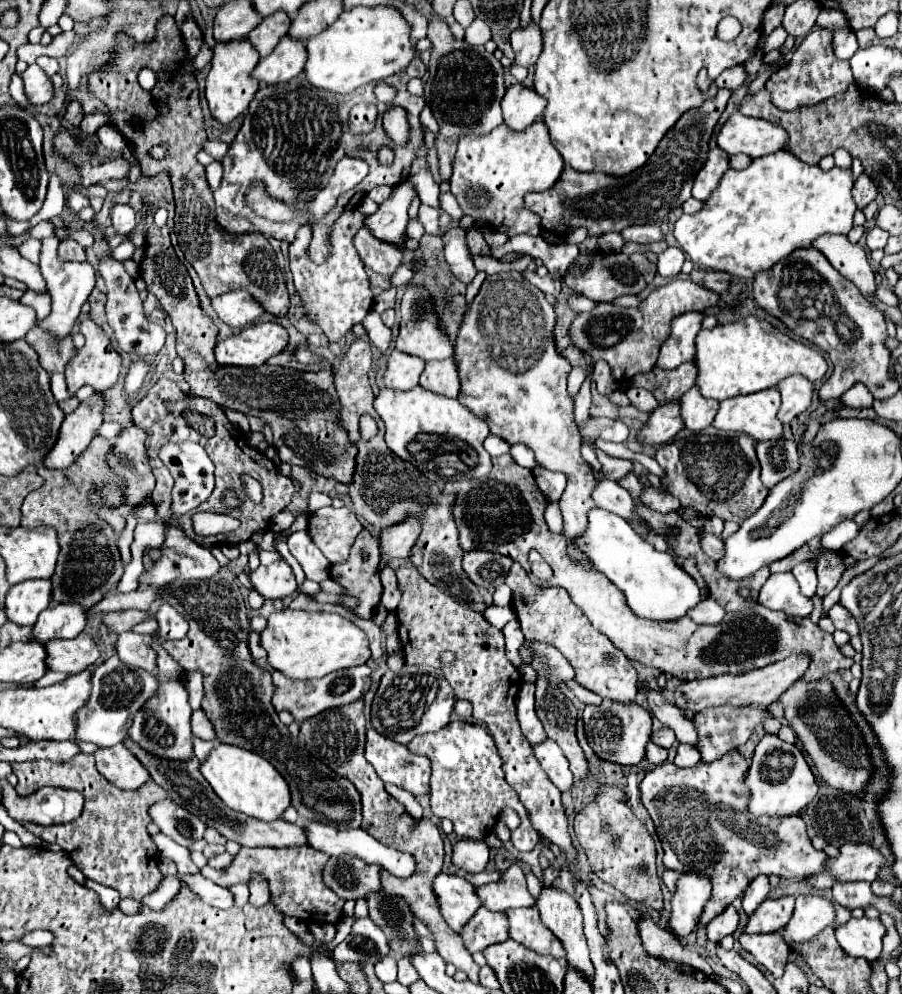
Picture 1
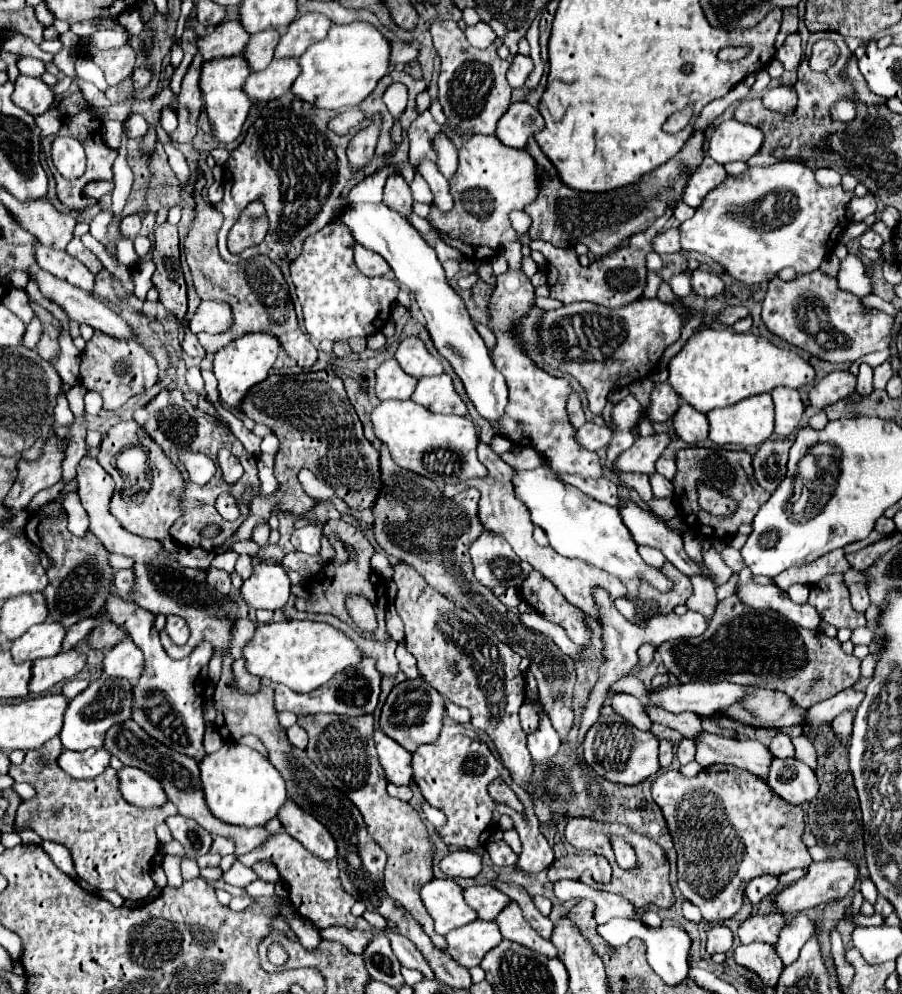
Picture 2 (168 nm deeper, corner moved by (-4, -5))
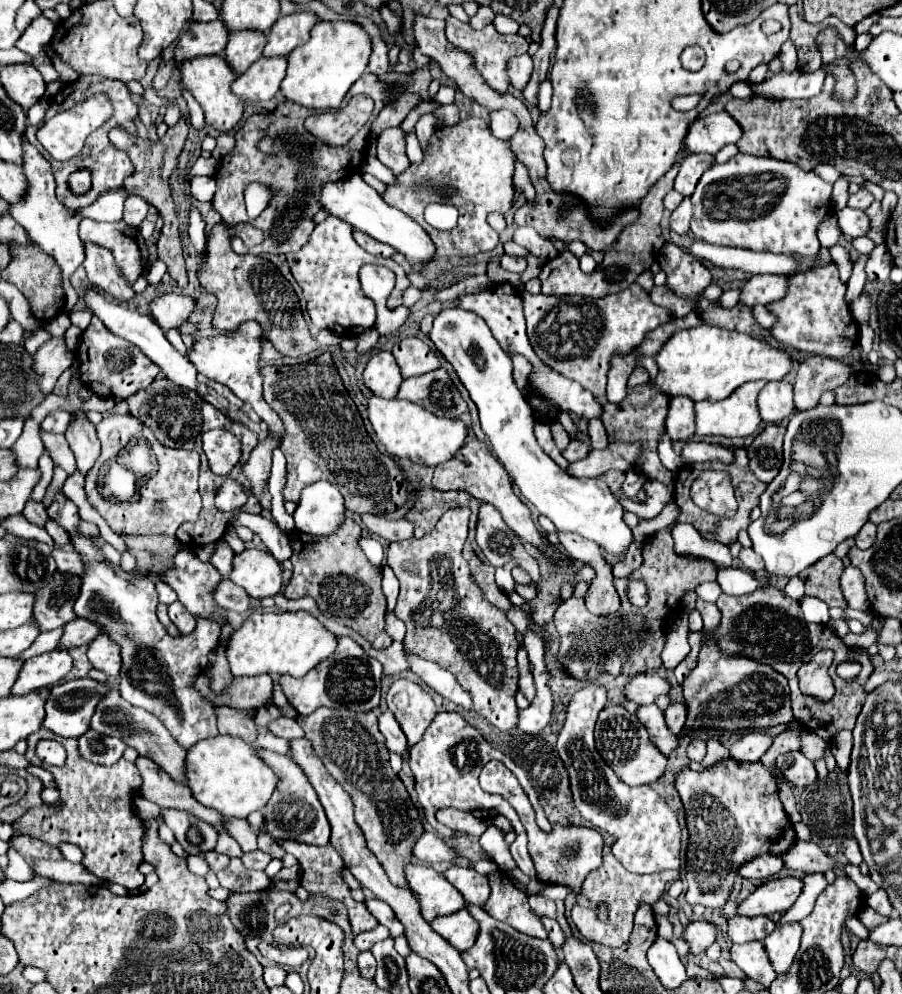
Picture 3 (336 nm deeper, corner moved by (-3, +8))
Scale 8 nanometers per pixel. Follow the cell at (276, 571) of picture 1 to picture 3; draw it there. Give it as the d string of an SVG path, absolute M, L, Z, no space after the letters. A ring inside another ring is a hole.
M245 550L233 558L233 572L229 576L251 598L267 598L281 592L283 576L281 564L265 550Z

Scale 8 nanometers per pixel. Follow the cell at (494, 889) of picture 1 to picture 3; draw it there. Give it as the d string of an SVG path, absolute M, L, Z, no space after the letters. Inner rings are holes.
M451 866L445 872L445 878L465 896L465 900L473 906L483 906L489 898L489 880L487 876L475 872L473 868L465 866Z

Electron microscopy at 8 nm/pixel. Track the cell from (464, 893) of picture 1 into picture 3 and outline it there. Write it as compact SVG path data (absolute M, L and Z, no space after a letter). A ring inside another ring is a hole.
M409 864L405 868L405 874L409 888L415 892L421 904L421 914L427 922L465 908L465 898L459 894L459 890L455 890L455 886L431 866Z

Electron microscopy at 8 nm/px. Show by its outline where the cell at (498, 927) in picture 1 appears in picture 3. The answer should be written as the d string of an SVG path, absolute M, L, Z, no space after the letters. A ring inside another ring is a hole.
M465 908L449 916L435 918L431 922L431 928L459 952L469 950L469 946L473 946L473 942L477 940L477 920Z

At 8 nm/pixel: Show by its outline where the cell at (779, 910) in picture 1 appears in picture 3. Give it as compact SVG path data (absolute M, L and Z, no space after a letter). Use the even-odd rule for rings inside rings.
M733 916L729 920L729 938L735 944L751 942L751 940L765 940L775 928L773 918L769 916L755 916L755 918L745 918L745 916Z

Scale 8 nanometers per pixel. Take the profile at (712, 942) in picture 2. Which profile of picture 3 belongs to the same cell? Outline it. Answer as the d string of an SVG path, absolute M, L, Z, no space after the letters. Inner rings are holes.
M691 922L685 928L685 940L691 946L693 954L705 952L717 938L717 926L711 922Z

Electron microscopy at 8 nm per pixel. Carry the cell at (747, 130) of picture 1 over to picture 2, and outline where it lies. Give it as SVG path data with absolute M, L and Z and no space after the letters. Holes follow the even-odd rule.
M730 119L714 129L706 155L722 165L730 161L748 161L762 147L762 139L764 135L756 127Z

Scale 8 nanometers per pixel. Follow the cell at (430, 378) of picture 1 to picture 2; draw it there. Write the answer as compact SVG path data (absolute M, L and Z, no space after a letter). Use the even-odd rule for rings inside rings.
M446 373L420 379L414 393L412 393L412 401L420 403L422 407L426 407L432 413L466 415L466 405L456 395L452 379Z

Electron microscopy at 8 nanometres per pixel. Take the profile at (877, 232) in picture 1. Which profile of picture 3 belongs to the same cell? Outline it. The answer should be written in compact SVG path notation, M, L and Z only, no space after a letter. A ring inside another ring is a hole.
M843 208L837 212L837 220L839 220L839 228L845 236L865 236L871 228L871 222L869 222L869 216L861 210L855 210L855 208Z

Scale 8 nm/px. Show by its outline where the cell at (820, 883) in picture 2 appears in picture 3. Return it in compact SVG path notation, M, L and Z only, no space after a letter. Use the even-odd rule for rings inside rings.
M795 876L775 878L761 884L747 900L739 904L737 914L743 916L773 916L789 910L803 890L803 880Z

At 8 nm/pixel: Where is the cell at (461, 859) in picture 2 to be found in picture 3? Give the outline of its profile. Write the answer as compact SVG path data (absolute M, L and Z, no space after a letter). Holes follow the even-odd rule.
M425 832L419 838L419 842L413 846L413 856L425 864L455 862L459 858L455 848L451 848L443 838L439 838L433 832Z

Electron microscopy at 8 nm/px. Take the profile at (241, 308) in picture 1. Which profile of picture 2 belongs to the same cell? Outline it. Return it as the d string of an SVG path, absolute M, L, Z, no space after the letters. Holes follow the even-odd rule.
M202 301L196 313L192 315L192 319L188 321L188 327L192 333L200 333L200 331L224 333L226 329L230 329L230 325L232 325L230 307L218 301Z

